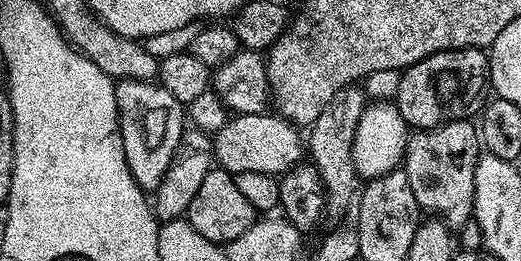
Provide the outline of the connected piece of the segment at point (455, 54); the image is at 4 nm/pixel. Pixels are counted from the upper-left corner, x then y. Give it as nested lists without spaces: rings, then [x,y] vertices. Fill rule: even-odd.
[[[485,49],[438,50],[401,71],[396,105],[407,127],[433,130],[446,122],[470,120],[481,111],[491,93],[490,60]],[[474,114],[474,115],[473,115]]]

